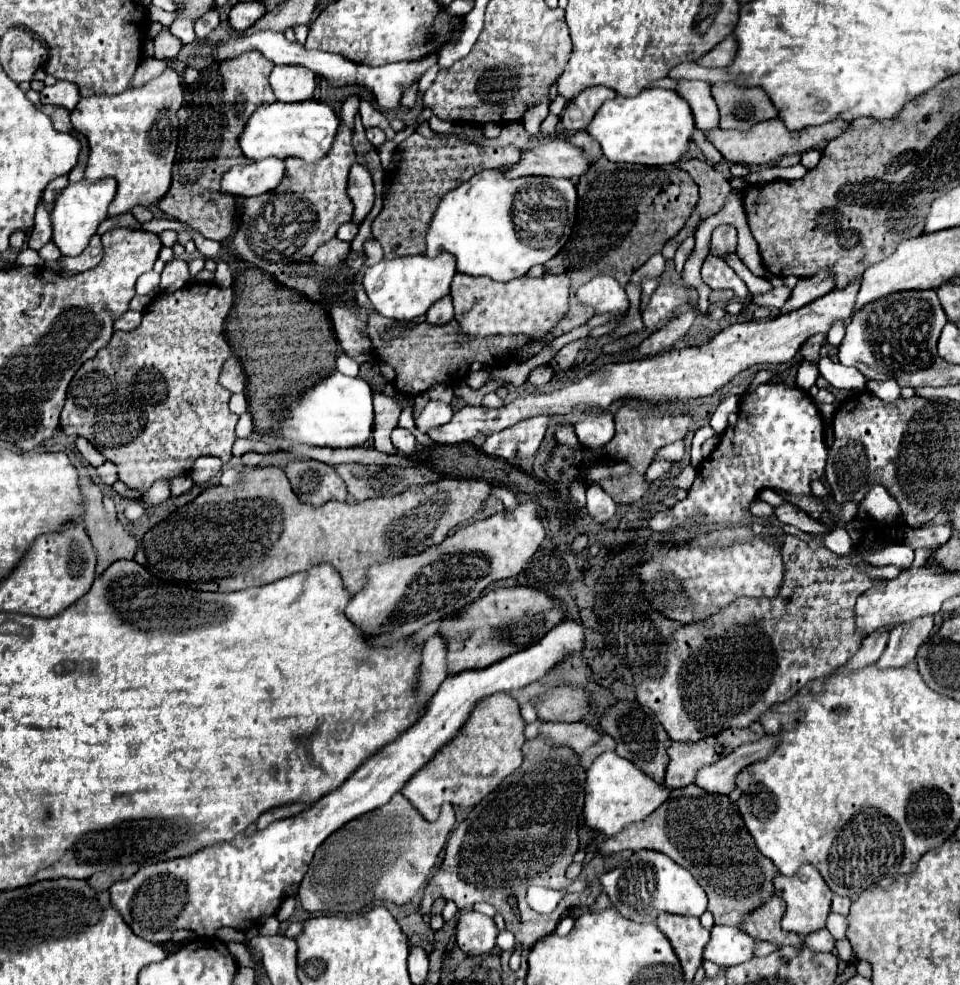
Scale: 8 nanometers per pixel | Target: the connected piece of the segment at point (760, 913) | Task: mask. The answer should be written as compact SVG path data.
M771 895L761 907L755 907L747 915L743 915L741 925L749 935L755 935L761 941L773 941L779 947L783 945L801 947L803 941L799 935L781 929L779 921L783 917L783 911L785 911L785 901L779 895Z

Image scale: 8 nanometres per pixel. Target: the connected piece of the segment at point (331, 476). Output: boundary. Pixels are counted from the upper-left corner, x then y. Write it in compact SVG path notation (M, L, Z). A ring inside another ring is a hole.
M291 461L285 467L293 493L313 507L321 507L327 501L345 501L347 487L337 471L321 461Z

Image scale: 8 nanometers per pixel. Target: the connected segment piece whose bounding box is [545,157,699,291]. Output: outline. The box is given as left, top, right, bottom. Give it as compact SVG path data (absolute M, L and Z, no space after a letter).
M607 157L595 161L577 183L577 221L573 227L573 235L569 237L567 245L545 263L545 275L567 275L571 279L571 291L581 287L589 279L597 275L613 275L619 283L627 285L631 275L645 265L645 261L659 253L663 245L687 223L691 217L697 199L699 187L697 183L675 165L663 167L639 167L629 163L611 163Z

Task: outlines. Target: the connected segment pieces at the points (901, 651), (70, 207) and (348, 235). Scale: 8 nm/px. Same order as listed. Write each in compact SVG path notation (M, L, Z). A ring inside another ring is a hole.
M931 615L897 625L891 631L889 643L883 651L883 655L879 657L877 665L881 669L885 669L885 667L903 667L903 665L911 663L917 653L917 647L929 637L933 625L935 625L935 619Z
M105 177L99 181L81 179L57 193L55 207L51 211L53 241L63 255L79 255L87 247L91 235L95 235L97 231L97 225L103 219L107 219L107 207L115 197L115 191L117 191L117 181L113 177Z
M347 221L347 223L343 223L343 225L339 227L339 231L337 231L337 237L339 237L341 241L351 241L351 239L357 235L357 231L359 231L357 223L353 223L353 221Z

